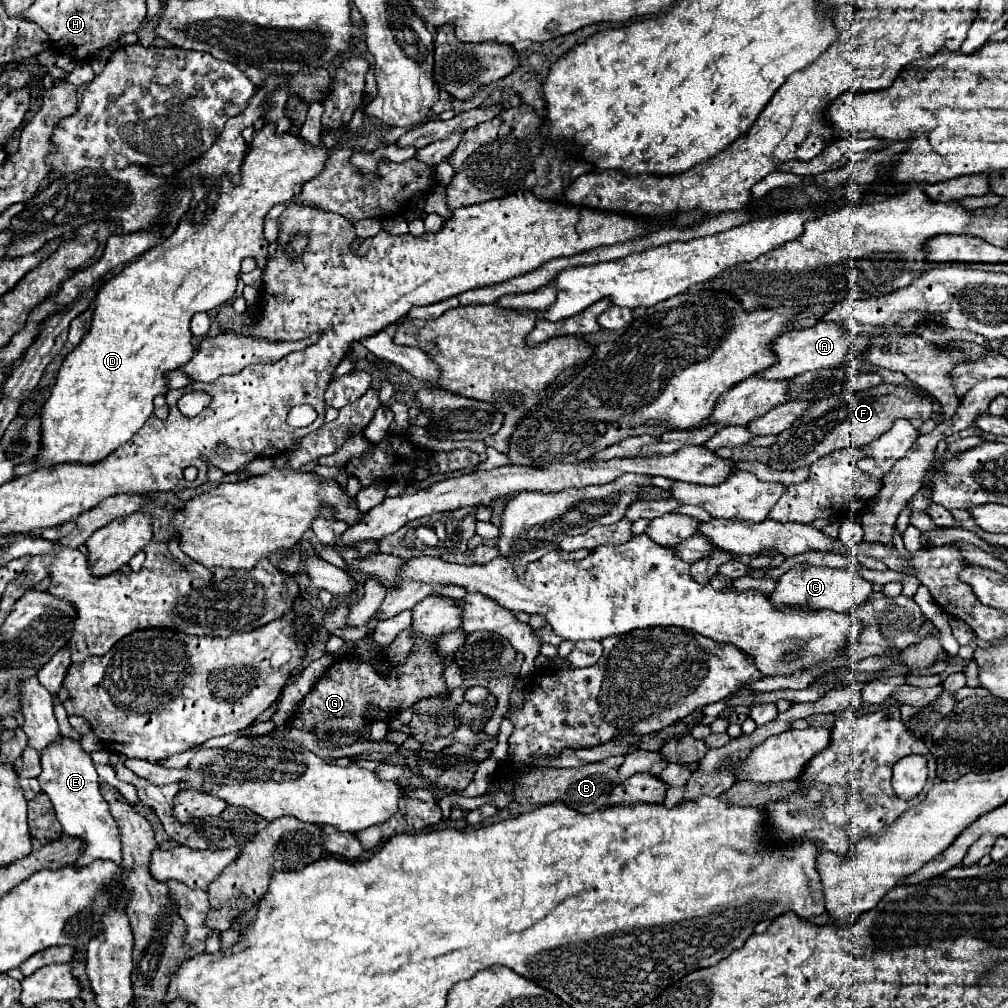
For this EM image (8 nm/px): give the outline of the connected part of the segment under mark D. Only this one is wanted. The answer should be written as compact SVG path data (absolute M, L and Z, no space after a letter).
M267 123L263 129L259 129L249 145L249 153L243 161L243 167L241 167L241 183L239 185L233 185L227 177L221 177L221 189L219 189L219 199L215 201L213 205L213 213L209 213L201 223L191 223L187 217L181 219L181 223L177 225L175 233L171 237L167 237L163 243L155 245L153 249L145 251L139 261L127 265L119 275L111 277L109 281L103 283L103 287L99 289L97 293L97 299L95 299L95 309L93 309L93 323L91 323L91 331L83 337L81 345L77 345L63 361L61 369L59 369L59 375L57 375L57 381L55 381L55 387L51 389L51 397L45 401L43 405L43 415L41 415L41 453L39 453L39 459L37 459L37 465L35 463L27 463L27 465L19 465L15 469L15 477L19 475L27 475L31 471L35 471L37 467L49 467L49 465L57 465L57 463L71 463L71 461L79 461L79 463L97 463L101 461L103 457L107 457L109 453L113 453L119 445L127 443L135 433L137 429L143 427L143 423L149 419L151 415L151 403L157 395L167 395L169 391L169 383L167 383L167 373L169 371L175 371L179 369L181 365L185 365L187 361L193 359L193 353L195 353L195 345L193 345L193 333L189 331L189 321L195 313L199 311L211 311L223 303L227 303L229 299L233 299L235 295L235 287L237 287L237 275L241 271L241 261L245 257L251 257L251 259L257 259L257 261L267 261L267 239L263 237L263 219L265 215L269 213L269 209L281 201L291 201L303 187L305 181L311 181L315 175L321 173L321 169L325 169L325 163L329 159L329 149L325 147L323 139L319 145L309 145L307 141L303 141L299 135L293 135L293 133L281 133L281 135L275 135L275 125L273 123Z

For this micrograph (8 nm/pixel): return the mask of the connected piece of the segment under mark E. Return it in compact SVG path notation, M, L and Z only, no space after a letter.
M61 739L59 743L49 745L41 755L41 775L37 777L41 791L51 799L57 821L63 827L67 837L81 839L85 843L83 853L73 863L73 867L85 867L95 859L109 859L121 865L121 839L115 819L109 813L109 805L99 791L97 771L89 753L81 749L79 741Z

